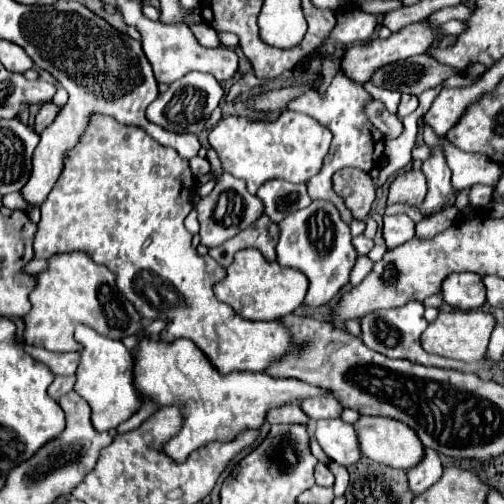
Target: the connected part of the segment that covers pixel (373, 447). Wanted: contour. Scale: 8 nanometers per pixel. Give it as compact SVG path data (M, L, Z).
M362 415L354 423L354 429L356 429L356 435L358 435L362 455L376 461L376 463L406 471L406 469L414 467L424 455L424 445L420 443L418 435L408 425L404 425L400 421L386 419L386 417L366 417L366 415Z

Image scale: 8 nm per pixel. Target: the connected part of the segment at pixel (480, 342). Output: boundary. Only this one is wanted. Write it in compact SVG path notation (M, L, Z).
M480 309L474 311L440 311L436 321L432 321L426 331L422 333L422 349L426 353L434 353L446 359L458 359L464 363L480 361L488 349L490 333L494 329L496 321L490 313L484 313Z

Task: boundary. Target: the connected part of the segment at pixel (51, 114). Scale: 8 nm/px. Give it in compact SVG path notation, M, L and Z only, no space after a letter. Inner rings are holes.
M52 101L42 103L42 107L40 107L40 111L36 113L36 119L34 119L34 131L36 131L36 133L44 131L44 129L54 121L54 117L56 117L58 113L60 113L60 107L54 105Z

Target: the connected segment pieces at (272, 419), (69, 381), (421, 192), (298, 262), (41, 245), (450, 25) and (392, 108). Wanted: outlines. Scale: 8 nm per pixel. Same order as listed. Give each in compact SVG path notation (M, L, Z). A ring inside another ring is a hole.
M280 405L278 409L272 409L266 415L268 423L308 423L310 419L302 413L300 405Z
M56 377L54 383L48 387L50 397L54 397L54 401L60 401L62 395L70 393L74 387L74 377Z
M402 171L390 183L388 205L390 203L408 203L422 205L427 194L427 182L422 171Z
M312 201L310 207L290 213L280 223L280 243L276 247L278 263L282 267L298 269L308 277L308 293L304 297L306 307L322 307L348 285L350 271L356 263L356 249L352 245L350 227L340 219L338 209L328 201Z
M94 113L78 147L70 149L70 157L66 157L66 165L54 183L54 189L40 205L34 259L48 259L54 253L82 249L94 259L94 263L106 265L116 275L118 291L122 291L122 297L126 297L144 319L168 321L160 333L164 341L180 337L192 339L220 373L262 371L292 347L290 335L282 325L278 325L278 321L242 319L230 305L214 297L212 285L214 281L224 279L226 271L212 257L200 257L196 249L192 249L192 235L184 227L184 219L192 211L190 193L194 185L190 163L178 157L174 149L158 145L144 129L122 125L108 115Z
M451 20L441 26L443 37L445 36L457 36L466 30L466 25L460 20Z
M364 85L366 87L366 91L374 97L374 99L380 99L384 105L386 105L386 109L390 111L390 113L396 113L398 111L398 101L400 101L400 93L398 91L388 91L388 89L380 89L380 87L376 87L376 85Z

